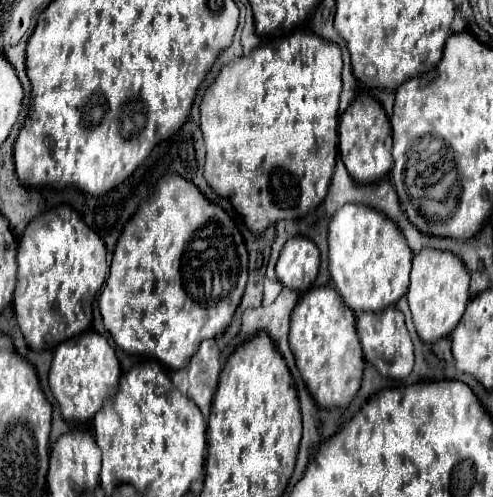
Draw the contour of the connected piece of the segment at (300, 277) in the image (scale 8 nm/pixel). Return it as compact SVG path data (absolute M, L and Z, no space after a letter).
M293 237L285 243L277 261L277 279L287 289L305 293L319 273L319 249L307 237Z

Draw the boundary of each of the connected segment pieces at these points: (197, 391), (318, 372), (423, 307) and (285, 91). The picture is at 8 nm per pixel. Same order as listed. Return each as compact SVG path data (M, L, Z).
M207 339L201 343L199 351L193 355L189 365L181 371L171 373L173 385L187 397L191 397L201 413L207 417L211 409L211 401L217 389L221 363L219 363L219 347L215 339Z
M331 285L313 287L299 299L295 313L291 313L289 345L315 405L321 409L349 407L361 387L365 359L355 331L355 313Z
M423 249L413 257L413 269L411 269L411 285L407 291L413 325L417 329L417 335L425 343L435 343L443 337L449 337L451 331L461 321L465 307L469 303L469 273L455 257L447 251L437 249Z
M303 29L225 65L215 83L207 87L201 103L201 131L207 149L205 179L219 197L229 199L253 233L261 233L281 219L301 219L325 199L337 161L341 65L339 45Z

